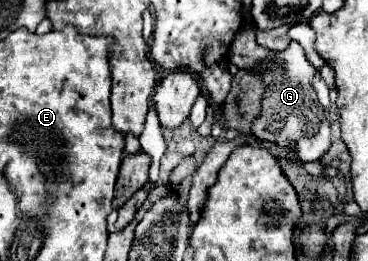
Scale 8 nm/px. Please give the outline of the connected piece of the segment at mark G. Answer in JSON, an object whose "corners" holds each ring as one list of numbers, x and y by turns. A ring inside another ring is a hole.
{"corners":[[244,28,236,34,232,46,230,46,230,60,238,66,238,68,256,68,262,74,264,84,268,86,266,98,262,102,262,116,258,120,254,120,252,124,252,134,256,134,260,140,268,140,274,142,282,148,294,148,294,156,306,164,306,162,316,162,320,160,332,140,332,132,330,132,330,122,326,118,324,108,320,106,316,92,310,84,312,76,316,74,316,68,306,60,304,50,298,42,292,42,284,52,280,52,280,58,284,60,284,66,272,66,268,62,270,52,266,48,262,48,260,44,256,44,256,36,254,36,254,28]]}

